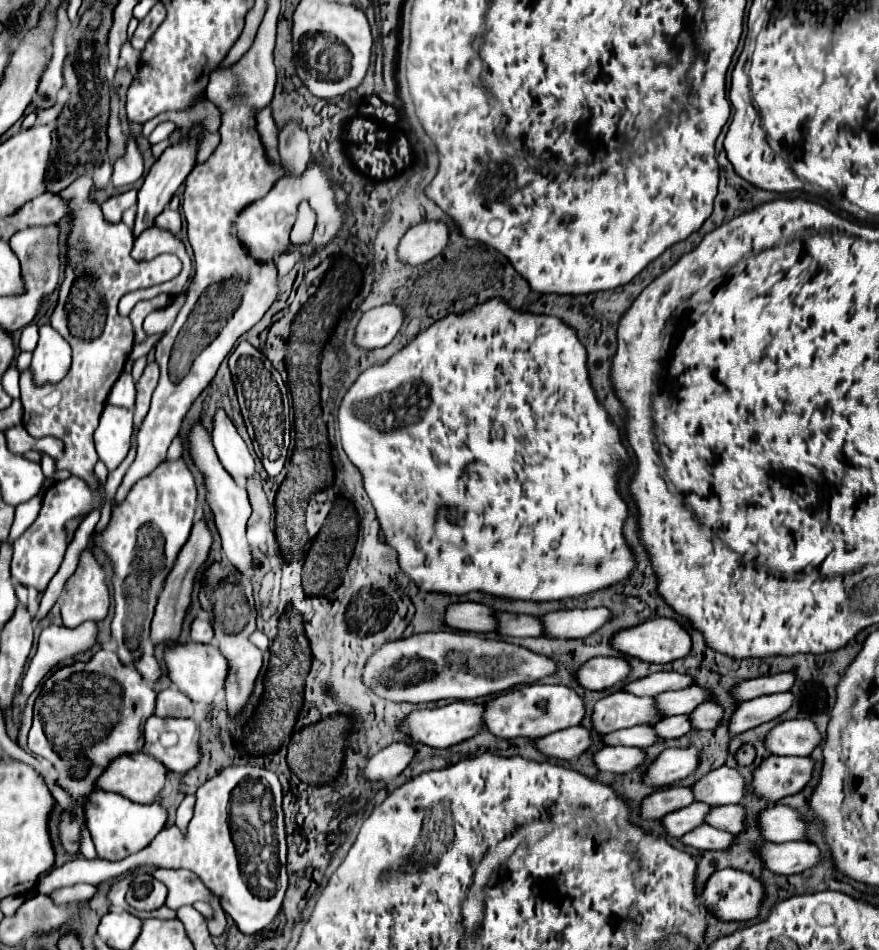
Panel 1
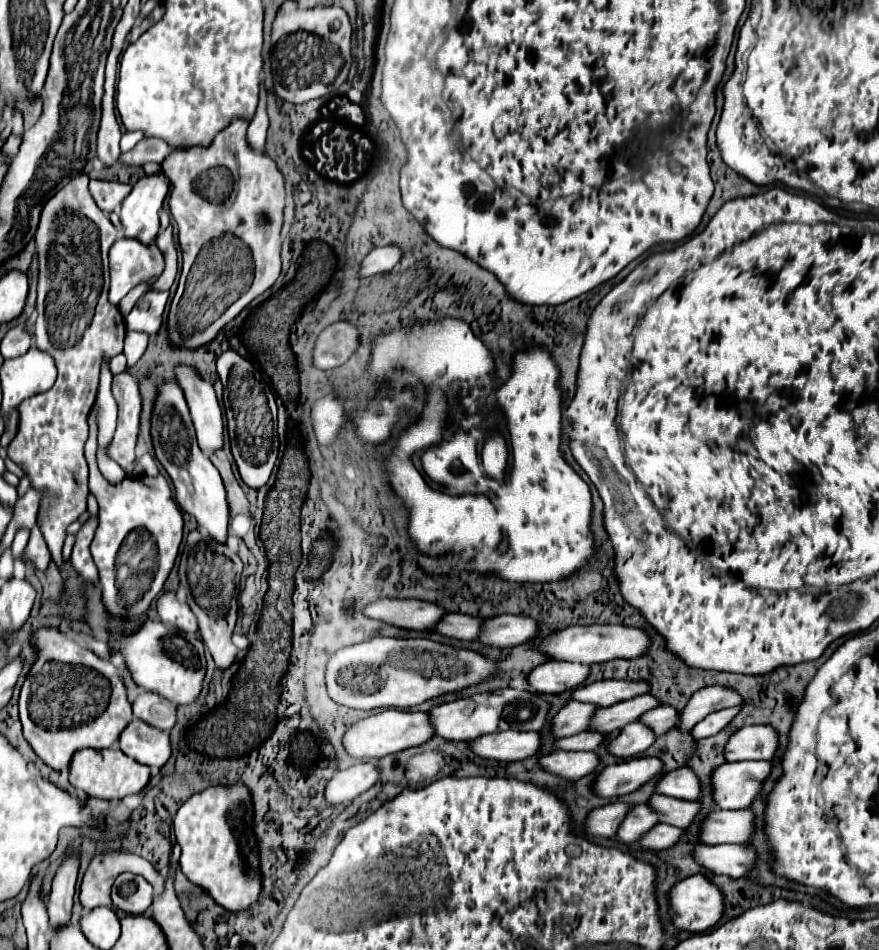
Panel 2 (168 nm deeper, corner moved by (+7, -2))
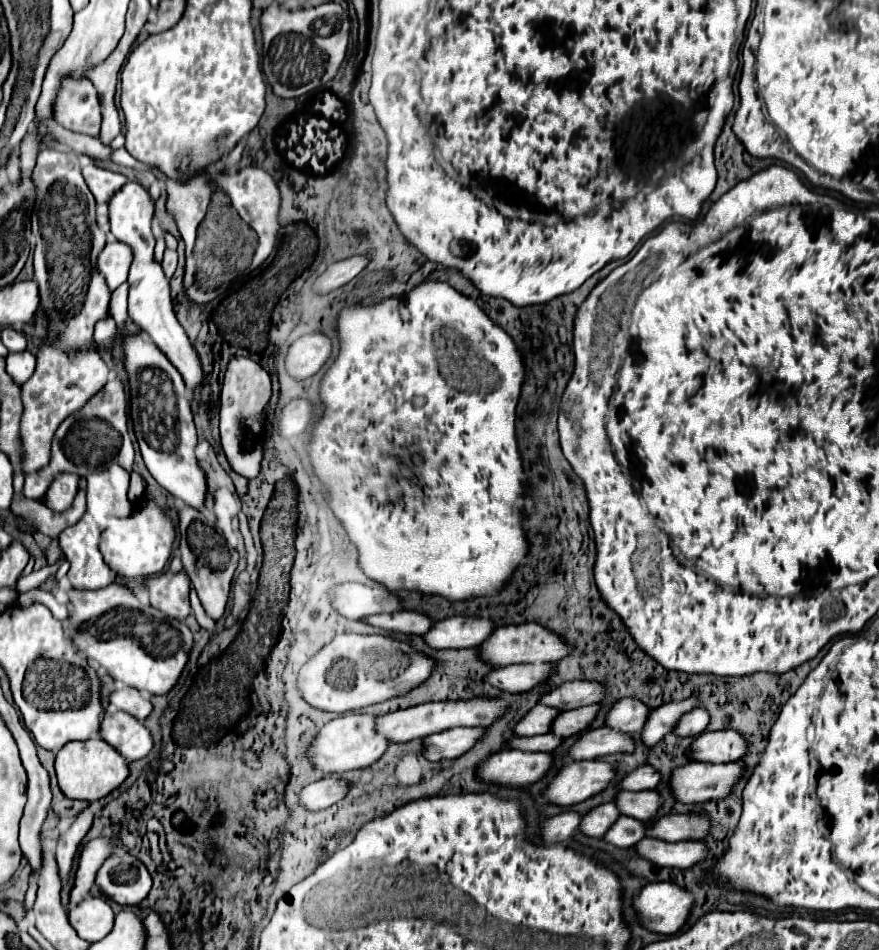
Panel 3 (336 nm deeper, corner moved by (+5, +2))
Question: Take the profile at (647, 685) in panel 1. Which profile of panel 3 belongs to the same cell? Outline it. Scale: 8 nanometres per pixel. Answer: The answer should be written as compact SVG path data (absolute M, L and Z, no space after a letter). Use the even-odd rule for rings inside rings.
M565 682L551 692L543 694L539 698L541 704L557 708L557 710L573 710L589 704L601 702L605 696L603 684L597 686L597 682Z

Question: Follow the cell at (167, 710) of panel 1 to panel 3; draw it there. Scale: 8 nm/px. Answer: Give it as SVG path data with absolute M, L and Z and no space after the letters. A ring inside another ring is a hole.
M119 688L119 690L111 692L109 704L113 704L115 708L119 708L119 710L131 714L131 716L135 716L135 718L141 720L141 722L143 722L143 720L151 714L151 710L153 710L153 706L151 706L151 702L149 702L149 696L147 696L145 692L135 690L135 688Z

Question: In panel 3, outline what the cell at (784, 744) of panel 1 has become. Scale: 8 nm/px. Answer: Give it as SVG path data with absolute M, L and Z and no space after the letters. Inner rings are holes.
M723 730L723 732L699 734L691 742L687 756L695 762L723 764L723 762L739 760L745 752L747 752L747 744L743 742L743 736L735 730Z

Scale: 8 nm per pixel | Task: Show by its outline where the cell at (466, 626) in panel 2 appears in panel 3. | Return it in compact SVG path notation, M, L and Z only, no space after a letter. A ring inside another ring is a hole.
M407 610L391 612L391 614L371 614L361 618L361 622L389 632L403 632L403 634L425 634L425 630L429 630L433 624L431 618Z

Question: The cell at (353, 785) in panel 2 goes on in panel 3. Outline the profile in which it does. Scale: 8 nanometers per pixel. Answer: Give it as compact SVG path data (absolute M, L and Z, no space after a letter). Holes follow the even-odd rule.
M335 776L321 778L313 784L307 784L299 792L299 806L303 806L305 810L329 808L345 796L345 790L349 790L349 786L345 786L345 780L339 780Z

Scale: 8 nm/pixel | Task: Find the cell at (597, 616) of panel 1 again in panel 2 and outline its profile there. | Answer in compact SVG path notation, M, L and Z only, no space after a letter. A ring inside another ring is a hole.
M495 616L485 622L479 642L499 648L527 644L541 632L541 624L529 616Z

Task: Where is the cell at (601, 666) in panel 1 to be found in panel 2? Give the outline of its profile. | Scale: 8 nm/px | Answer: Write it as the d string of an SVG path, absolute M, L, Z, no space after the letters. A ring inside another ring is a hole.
M545 662L529 674L529 688L541 694L561 694L581 686L591 674L591 668L577 662Z

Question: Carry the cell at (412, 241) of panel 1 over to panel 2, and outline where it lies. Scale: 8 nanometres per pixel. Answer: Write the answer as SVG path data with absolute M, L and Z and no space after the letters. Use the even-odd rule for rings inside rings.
M383 246L371 250L371 254L363 260L361 266L361 276L375 276L375 274L385 274L391 272L395 264L403 260L403 250L399 246Z

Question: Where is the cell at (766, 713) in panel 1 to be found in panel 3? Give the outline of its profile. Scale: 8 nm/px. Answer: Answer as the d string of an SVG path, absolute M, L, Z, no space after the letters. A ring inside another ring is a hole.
M693 708L693 710L689 710L689 712L685 712L679 720L677 720L677 724L675 724L675 728L673 728L673 734L677 734L679 738L695 738L697 734L701 734L701 732L705 732L705 726L709 724L709 714L707 714L707 710L705 708Z

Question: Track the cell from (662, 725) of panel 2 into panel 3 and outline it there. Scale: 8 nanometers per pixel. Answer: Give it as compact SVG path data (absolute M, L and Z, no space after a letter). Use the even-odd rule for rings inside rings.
M621 698L607 710L605 726L625 734L633 734L641 730L647 714L649 708L643 702L637 702L635 698Z

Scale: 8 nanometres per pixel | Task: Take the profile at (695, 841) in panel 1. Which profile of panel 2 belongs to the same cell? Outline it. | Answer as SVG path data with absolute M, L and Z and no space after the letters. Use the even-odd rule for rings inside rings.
M661 824L655 830L651 830L651 834L643 836L643 846L645 848L653 848L653 850L667 850L671 846L675 846L681 838L683 838L683 830L677 826L669 826L669 824Z

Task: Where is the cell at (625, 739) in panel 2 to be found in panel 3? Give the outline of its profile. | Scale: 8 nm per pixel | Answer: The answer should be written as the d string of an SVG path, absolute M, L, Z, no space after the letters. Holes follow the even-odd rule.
M603 726L603 728L593 728L583 732L577 738L577 742L569 748L567 756L571 760L593 760L615 752L633 752L633 748L635 744L627 734Z

